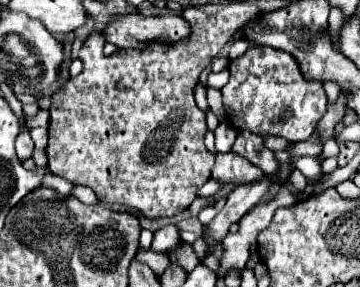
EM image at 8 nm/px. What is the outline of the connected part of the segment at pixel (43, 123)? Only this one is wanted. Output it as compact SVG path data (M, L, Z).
M39 110L38 113L33 117L24 114L23 118L29 128L48 128L50 122L50 115L48 110Z

